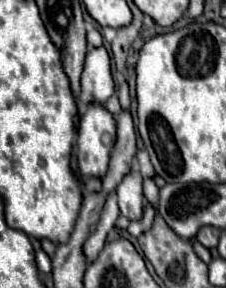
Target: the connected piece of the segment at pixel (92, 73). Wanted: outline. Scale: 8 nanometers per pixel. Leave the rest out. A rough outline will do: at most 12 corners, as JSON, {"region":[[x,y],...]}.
{"region":[[91,48],[81,74],[81,102],[105,104],[113,94],[111,60]]}

